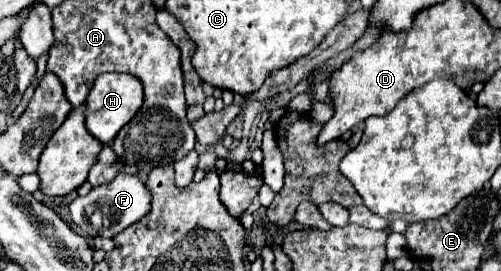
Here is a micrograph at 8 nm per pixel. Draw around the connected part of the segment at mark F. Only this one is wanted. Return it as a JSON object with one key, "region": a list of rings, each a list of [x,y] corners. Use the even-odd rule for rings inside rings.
{"region":[[[120,173],[120,177],[114,177],[110,183],[92,187],[92,191],[88,195],[76,197],[70,203],[72,221],[82,231],[86,231],[90,237],[96,237],[96,235],[100,235],[100,237],[114,237],[116,233],[124,231],[128,225],[140,221],[148,211],[150,211],[150,193],[148,193],[146,185],[138,177],[126,175],[126,173]],[[94,215],[100,215],[98,223],[92,221]]]}

